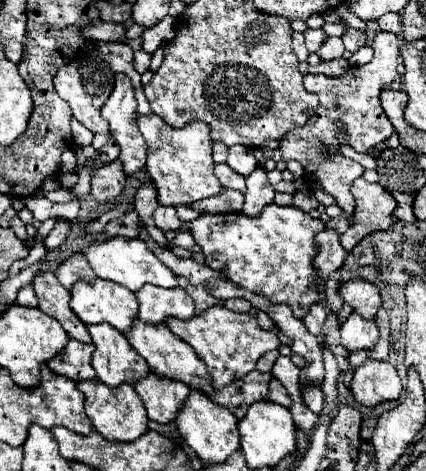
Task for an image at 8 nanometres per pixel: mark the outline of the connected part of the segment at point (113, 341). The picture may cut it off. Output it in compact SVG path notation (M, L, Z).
M98 323L88 327L96 351L92 355L92 367L98 379L108 387L118 387L120 383L134 385L136 381L148 377L148 363L132 349L128 339L108 323Z

